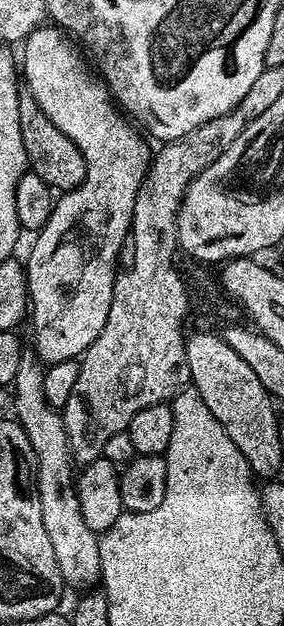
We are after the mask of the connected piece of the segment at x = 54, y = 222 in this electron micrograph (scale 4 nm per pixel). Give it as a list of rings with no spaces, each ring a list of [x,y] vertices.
[[[52,23],[39,25],[30,36],[24,38],[22,48],[24,48],[24,61],[22,57],[22,81],[26,86],[26,92],[30,95],[34,95],[34,103],[38,103],[38,107],[42,107],[42,112],[49,117],[50,123],[54,123],[54,127],[58,127],[58,131],[62,131],[62,135],[66,135],[66,139],[70,139],[76,144],[78,151],[82,151],[84,162],[86,163],[84,182],[82,182],[77,189],[61,192],[59,196],[55,198],[52,210],[50,211],[50,219],[46,219],[46,227],[42,227],[40,232],[35,234],[33,241],[36,242],[33,243],[32,250],[28,253],[28,261],[26,260],[30,322],[32,321],[32,341],[36,344],[36,346],[34,346],[34,352],[45,366],[49,366],[54,363],[74,361],[83,357],[84,353],[90,347],[90,343],[94,343],[94,339],[98,339],[98,335],[102,335],[102,327],[106,327],[106,315],[110,315],[110,299],[112,298],[114,283],[116,282],[116,275],[118,272],[116,260],[120,257],[120,248],[122,248],[123,245],[125,248],[126,242],[129,240],[132,232],[134,203],[136,202],[136,196],[140,190],[140,184],[144,181],[144,174],[148,171],[150,149],[148,153],[147,143],[140,138],[139,131],[141,132],[141,130],[125,116],[120,106],[116,104],[112,94],[109,93],[108,86],[105,85],[103,80],[90,68],[81,46],[77,44],[69,34],[65,33],[63,29]]]

